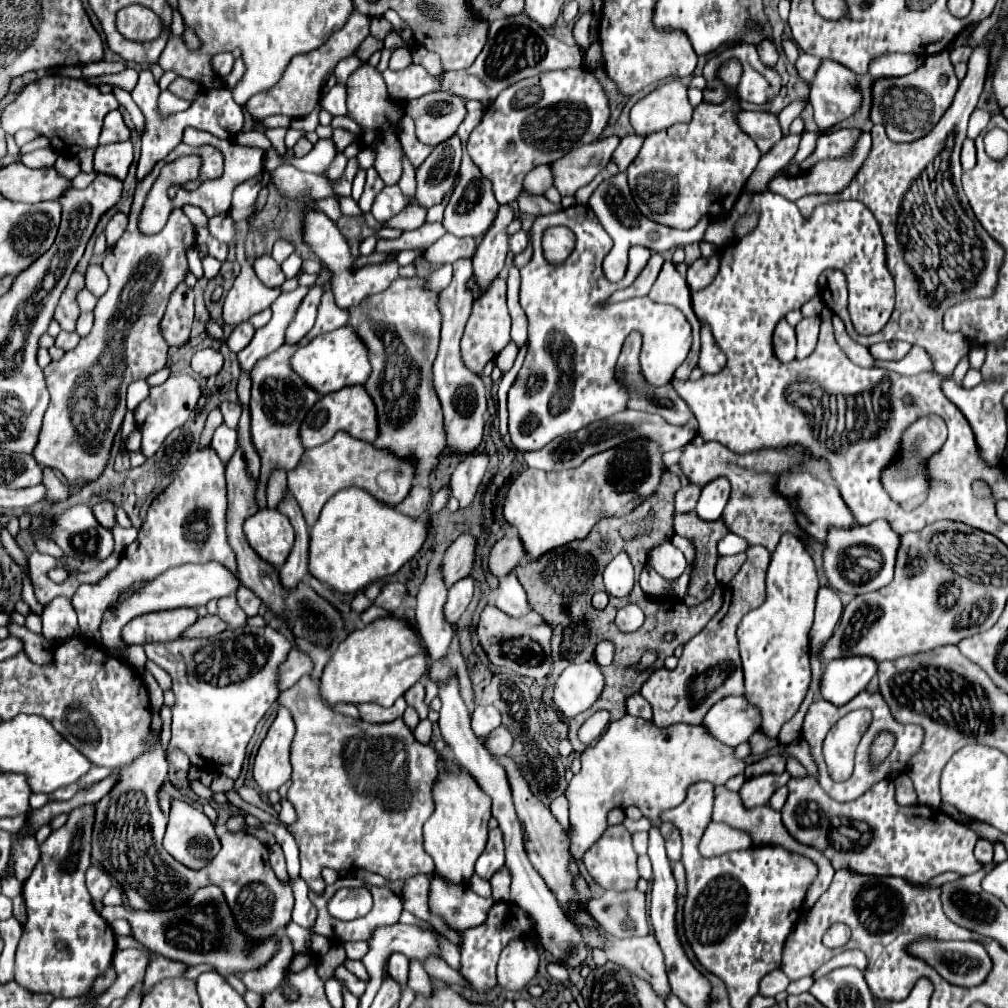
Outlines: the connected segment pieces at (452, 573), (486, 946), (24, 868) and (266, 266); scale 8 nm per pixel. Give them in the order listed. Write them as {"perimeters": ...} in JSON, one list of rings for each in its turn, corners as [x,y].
{"perimeters":[[[[462,533],[446,549],[446,553],[442,557],[442,573],[444,573],[444,581],[448,587],[452,587],[462,577],[470,575],[474,557],[476,557],[476,545],[478,545],[478,539],[474,535]]],[[[498,901],[492,905],[488,919],[478,925],[478,927],[470,927],[460,933],[460,969],[458,973],[462,975],[462,979],[466,981],[468,989],[484,995],[490,993],[496,987],[496,965],[500,959],[500,953],[506,945],[510,945],[516,939],[536,939],[536,921],[530,917],[528,911],[524,911],[522,907],[518,907],[516,903],[508,901]]],[[[16,839],[12,844],[11,854],[14,859],[14,876],[23,883],[31,875],[40,857],[36,839]]],[[[270,255],[258,257],[258,259],[254,261],[254,271],[256,271],[258,279],[260,279],[266,287],[274,287],[274,289],[276,289],[276,287],[280,287],[280,285],[286,281],[280,265],[278,265]]]]}

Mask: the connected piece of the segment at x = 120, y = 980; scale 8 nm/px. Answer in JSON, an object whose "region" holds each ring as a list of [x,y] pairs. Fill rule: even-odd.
{"region":[[[126,949],[116,951],[114,955],[114,969],[116,969],[116,981],[102,993],[90,999],[90,1005],[102,1005],[110,1007],[114,999],[122,999],[126,991],[138,983],[138,979],[144,977],[144,969],[148,963],[148,955],[138,949]]]}

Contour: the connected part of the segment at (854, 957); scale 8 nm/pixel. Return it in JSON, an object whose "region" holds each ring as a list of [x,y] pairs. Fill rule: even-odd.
{"region":[[[847,950],[833,957],[830,961],[821,966],[820,969],[818,969],[818,971],[816,971],[816,973],[813,975],[813,978],[815,980],[819,979],[824,975],[828,975],[828,973],[832,972],[834,969],[849,965],[854,965],[854,967],[864,970],[867,964],[868,961],[866,956],[861,950]]]}

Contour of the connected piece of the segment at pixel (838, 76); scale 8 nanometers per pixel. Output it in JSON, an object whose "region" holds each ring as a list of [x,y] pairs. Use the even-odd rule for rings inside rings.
{"region":[[[820,59],[816,75],[810,83],[810,103],[814,107],[814,121],[822,133],[850,117],[860,107],[860,93],[856,91],[856,75],[832,59]]]}

